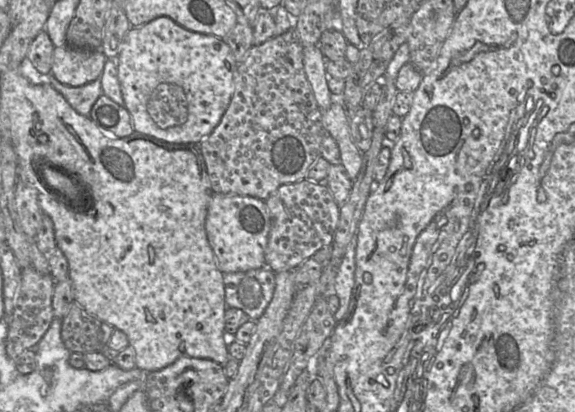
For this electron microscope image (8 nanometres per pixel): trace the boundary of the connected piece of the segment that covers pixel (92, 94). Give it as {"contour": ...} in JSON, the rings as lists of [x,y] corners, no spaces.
{"contour":[[[30,73],[29,77],[34,84],[49,83],[57,92],[59,92],[69,103],[69,105],[80,115],[90,117],[91,109],[96,100],[102,95],[102,86],[100,78],[79,87],[69,87],[58,82],[52,74],[47,77],[32,78]]]}

